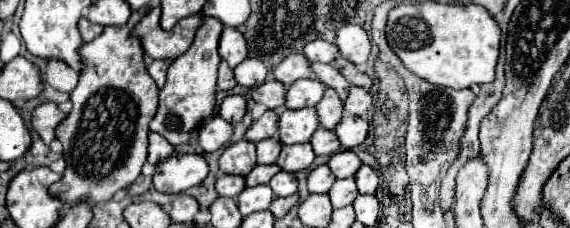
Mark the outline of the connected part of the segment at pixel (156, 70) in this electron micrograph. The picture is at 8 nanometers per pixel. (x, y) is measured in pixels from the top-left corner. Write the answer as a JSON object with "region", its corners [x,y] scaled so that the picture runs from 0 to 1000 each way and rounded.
{"region":[[[267,268],[263,285],[260,285],[260,320],[263,320],[263,338],[274,355],[274,373],[284,390],[288,382],[288,364],[291,364],[291,311],[295,311],[295,294],[298,294],[298,268]]]}

